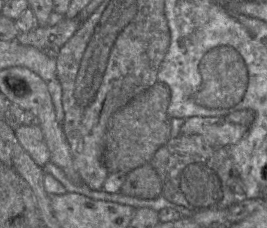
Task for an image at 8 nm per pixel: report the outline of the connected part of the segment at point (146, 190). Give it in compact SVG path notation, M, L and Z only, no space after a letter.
M147 163L127 173L120 192L140 199L155 199L162 194L162 184L156 170Z

